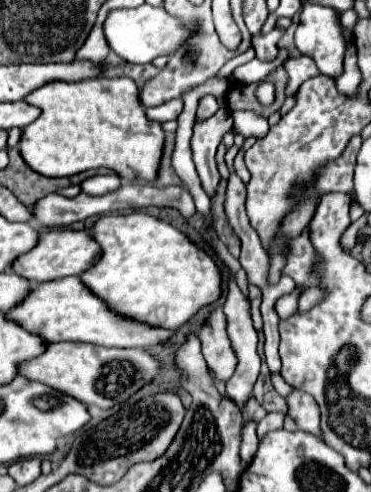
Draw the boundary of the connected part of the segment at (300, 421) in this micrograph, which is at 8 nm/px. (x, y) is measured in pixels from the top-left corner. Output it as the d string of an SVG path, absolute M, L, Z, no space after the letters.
M293 390L287 396L287 406L289 406L289 416L295 420L295 424L313 436L321 438L321 428L319 428L319 406L313 402L313 398L305 392Z

